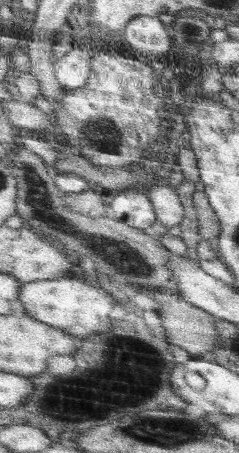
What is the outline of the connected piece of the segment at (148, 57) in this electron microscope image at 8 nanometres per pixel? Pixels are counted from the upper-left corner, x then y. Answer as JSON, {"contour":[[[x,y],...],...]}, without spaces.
{"contour":[[[139,17],[124,32],[123,40],[129,42],[142,61],[152,62],[170,54],[172,34],[158,17]]]}

